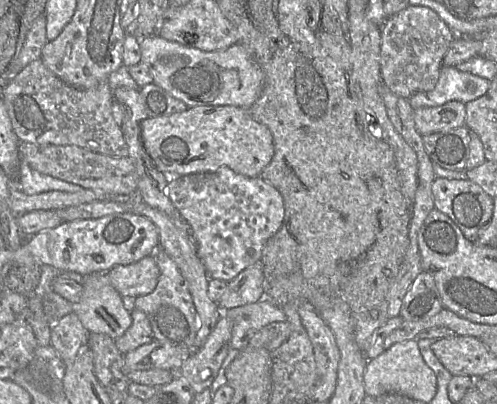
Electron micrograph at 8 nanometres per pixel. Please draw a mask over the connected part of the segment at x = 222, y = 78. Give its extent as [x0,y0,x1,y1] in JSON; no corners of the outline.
[140,34,264,109]

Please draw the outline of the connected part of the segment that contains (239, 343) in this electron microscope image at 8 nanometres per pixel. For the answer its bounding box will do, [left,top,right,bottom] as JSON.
[222,298,286,351]

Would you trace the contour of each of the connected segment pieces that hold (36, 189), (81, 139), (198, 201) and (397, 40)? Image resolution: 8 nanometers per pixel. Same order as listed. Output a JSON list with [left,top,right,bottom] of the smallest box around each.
[[17,157,83,195],[2,58,128,157],[166,167,284,282],[381,6,456,99]]

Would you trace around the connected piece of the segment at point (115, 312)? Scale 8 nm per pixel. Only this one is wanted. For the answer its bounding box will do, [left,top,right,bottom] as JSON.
[72,272,131,338]

